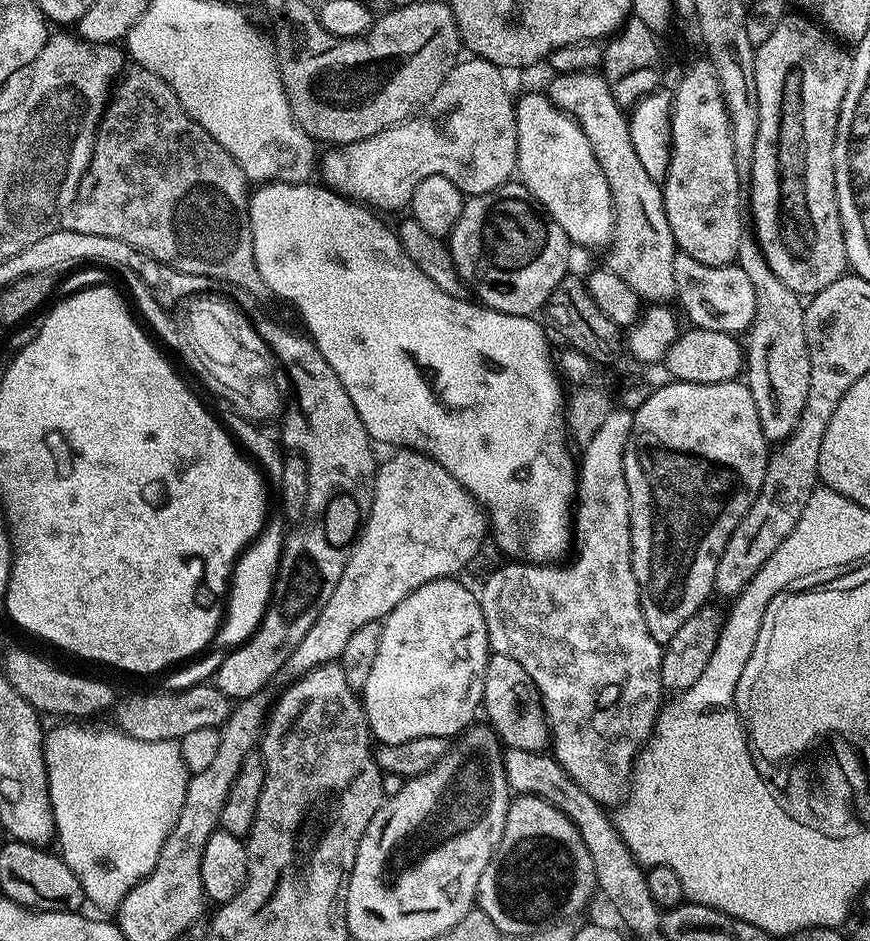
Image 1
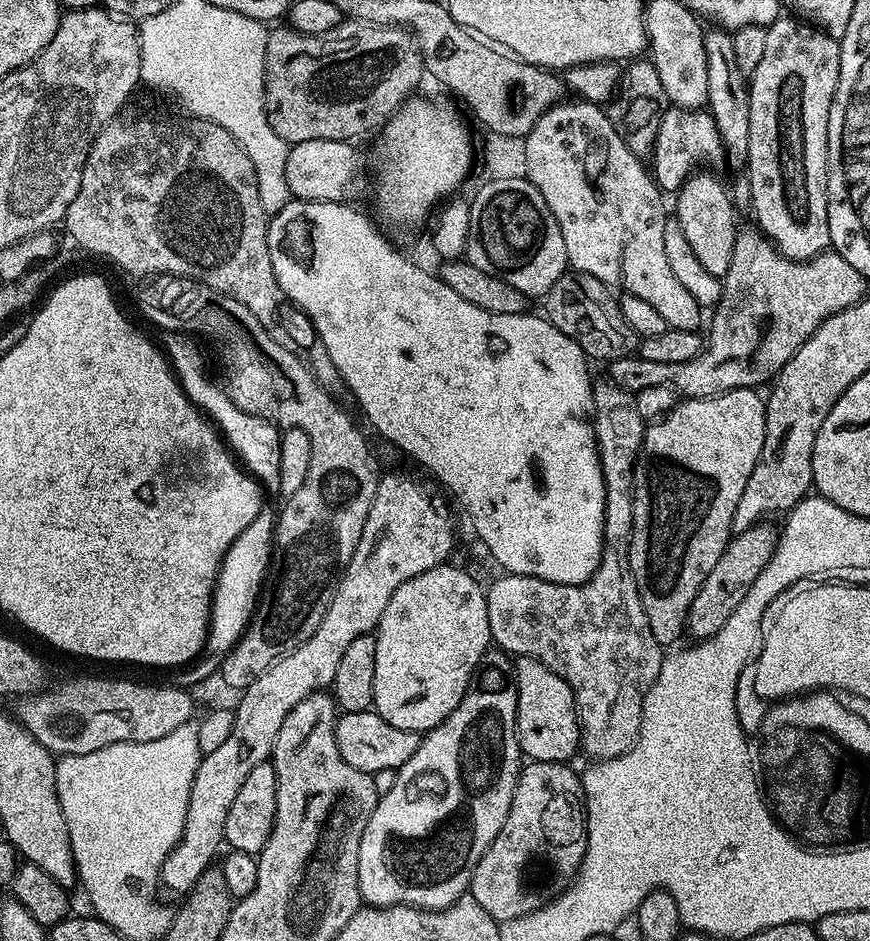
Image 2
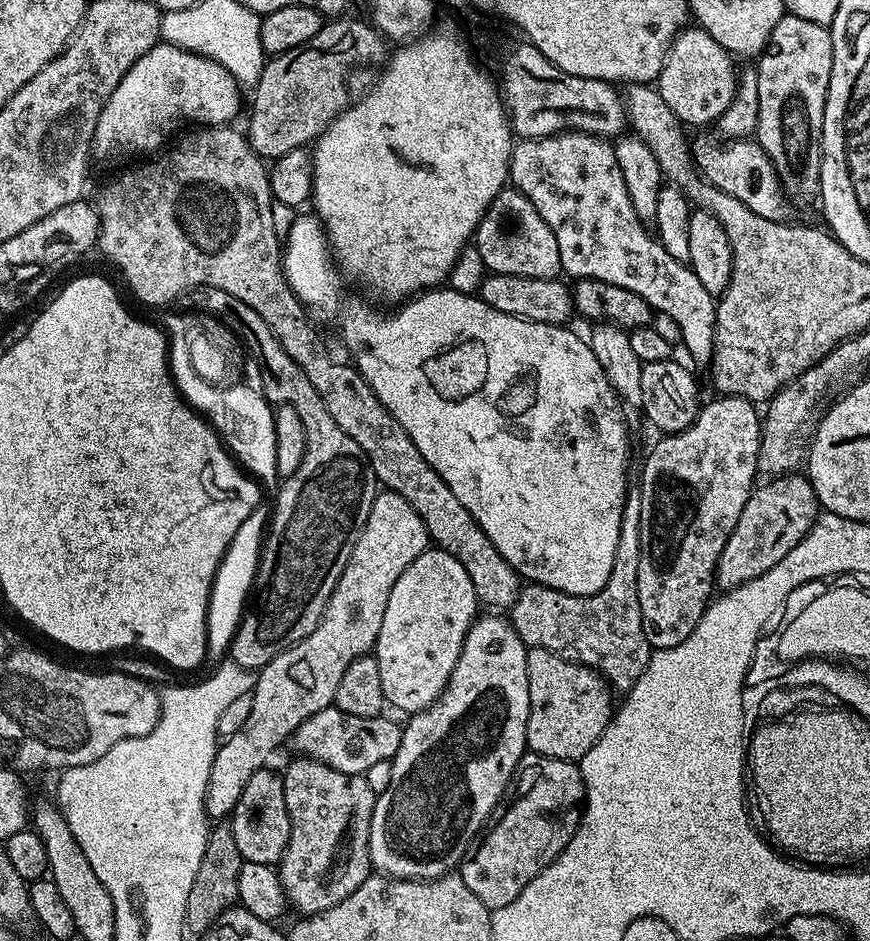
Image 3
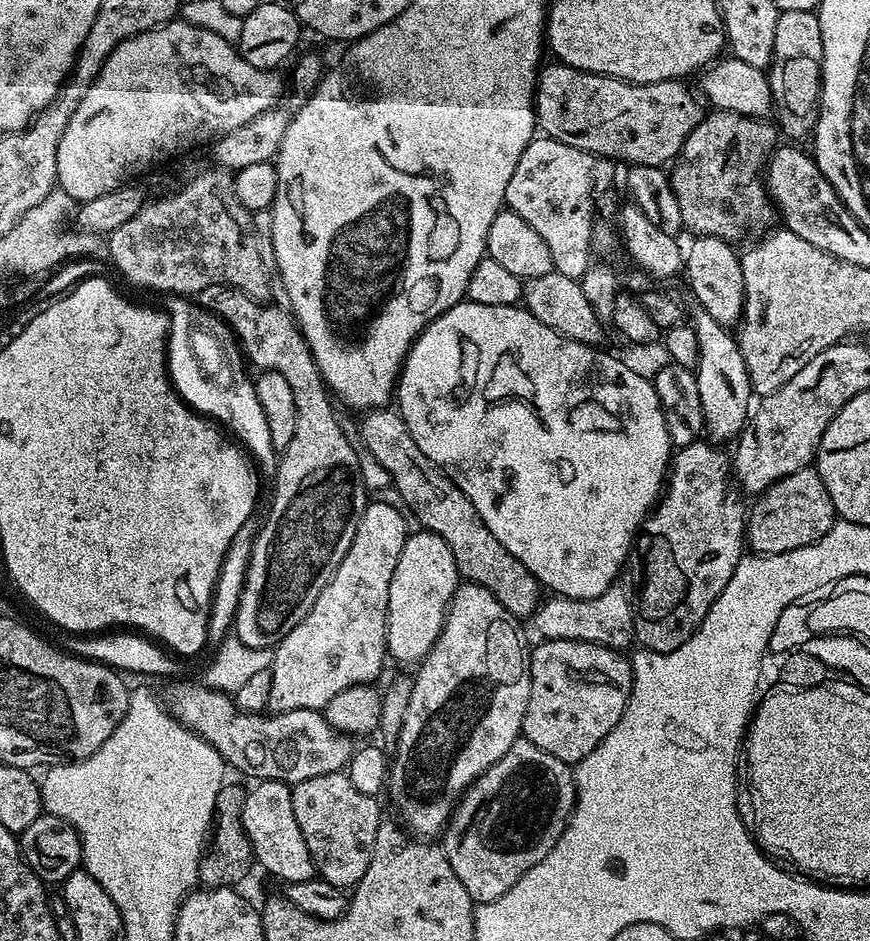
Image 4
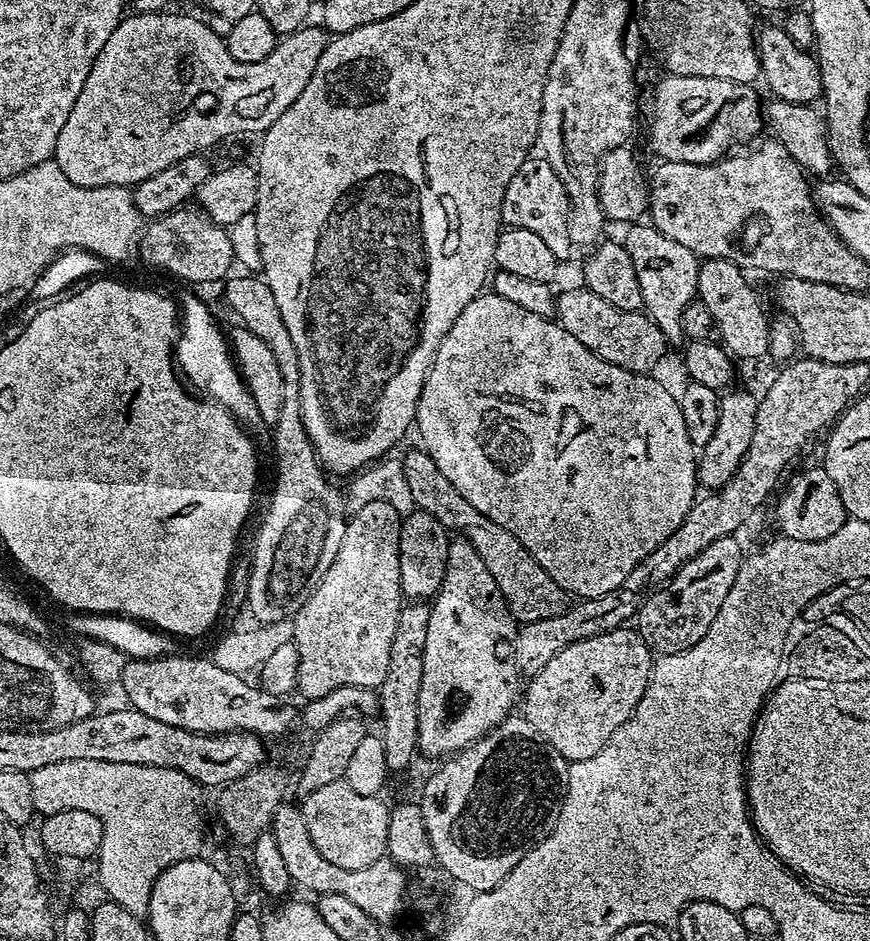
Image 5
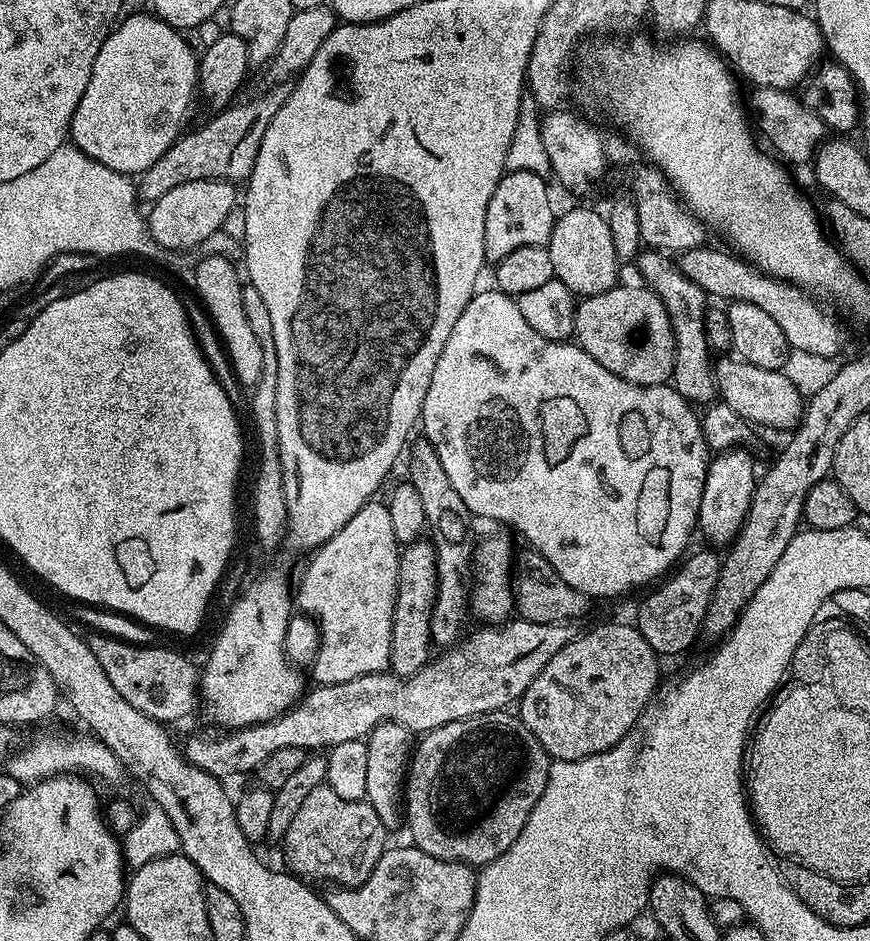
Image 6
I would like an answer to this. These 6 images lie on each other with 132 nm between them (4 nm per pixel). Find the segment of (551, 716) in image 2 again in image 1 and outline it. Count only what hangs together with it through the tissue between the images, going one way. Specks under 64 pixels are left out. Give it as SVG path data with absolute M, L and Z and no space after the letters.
M489 655L488 666L484 670L484 704L492 715L491 727L508 748L541 752L550 744L550 729L547 719L538 703L538 693L526 670L514 658Z

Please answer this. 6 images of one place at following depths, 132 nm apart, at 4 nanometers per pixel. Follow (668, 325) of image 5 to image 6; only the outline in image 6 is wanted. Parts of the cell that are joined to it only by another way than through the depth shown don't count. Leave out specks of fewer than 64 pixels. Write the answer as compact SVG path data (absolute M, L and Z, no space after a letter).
M659 250L641 251L638 257L639 264L640 276L644 279L641 281L656 291L670 318L670 326L676 343L676 357L670 377L671 387L675 388L678 394L682 394L684 400L696 406L704 406L715 401L718 393L716 391L714 360L710 355L704 333L706 311L704 291L698 286L694 286L694 282L690 282L690 278L686 278L686 274L680 272L679 263L675 259L669 258Z

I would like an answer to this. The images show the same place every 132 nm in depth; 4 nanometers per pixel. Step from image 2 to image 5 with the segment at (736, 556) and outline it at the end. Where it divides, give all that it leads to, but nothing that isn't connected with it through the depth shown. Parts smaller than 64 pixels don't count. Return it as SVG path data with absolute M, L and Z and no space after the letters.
M824 467L808 468L790 480L787 481L788 489L779 493L780 501L776 504L779 535L794 538L798 542L822 542L822 538L830 538L830 534L842 530L850 517L846 506L842 506L842 494L838 494L838 486L834 486Z

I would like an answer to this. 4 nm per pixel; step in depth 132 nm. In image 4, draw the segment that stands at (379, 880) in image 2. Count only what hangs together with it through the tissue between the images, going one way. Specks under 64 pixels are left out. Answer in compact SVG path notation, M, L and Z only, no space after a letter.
M461 583L448 607L448 613L444 619L444 629L440 631L438 638L434 642L434 646L424 655L423 660L420 661L418 667L415 669L412 693L410 694L410 706L406 706L402 730L394 745L396 757L394 755L391 757L388 783L386 785L386 796L392 799L392 804L396 807L397 814L400 815L398 817L399 823L413 837L439 837L444 829L448 827L448 819L452 816L456 805L460 803L460 798L463 796L464 791L485 770L490 766L494 766L494 762L498 762L498 758L502 758L502 754L506 754L506 750L510 750L510 746L514 746L516 740L521 739L524 727L524 715L526 714L528 699L530 698L530 680L525 678L526 648L524 652L524 644L520 641L520 628L516 624L519 624L517 617L511 616L502 606L502 602L498 602L498 598L494 598L490 594L490 590L486 590L477 584Z

